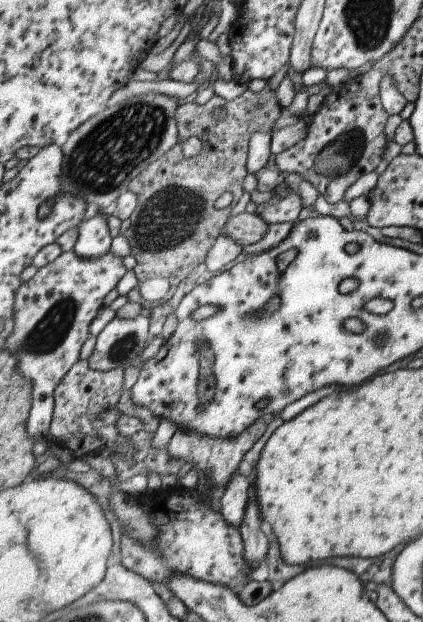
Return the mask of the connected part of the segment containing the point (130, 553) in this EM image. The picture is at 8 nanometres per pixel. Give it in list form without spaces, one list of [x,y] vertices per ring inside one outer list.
[[[199,482],[193,490],[177,484],[167,491],[162,489],[157,494],[144,492],[134,496],[137,506],[147,512],[149,522],[157,528],[159,540],[153,548],[145,548],[145,544],[139,544],[137,540],[133,540],[133,536],[121,534],[121,564],[153,584],[155,580],[168,583],[173,572],[177,572],[195,580],[224,586],[238,594],[255,575],[252,575],[251,566],[245,562],[240,526],[231,526],[225,522],[213,494],[215,493],[209,487]]]

